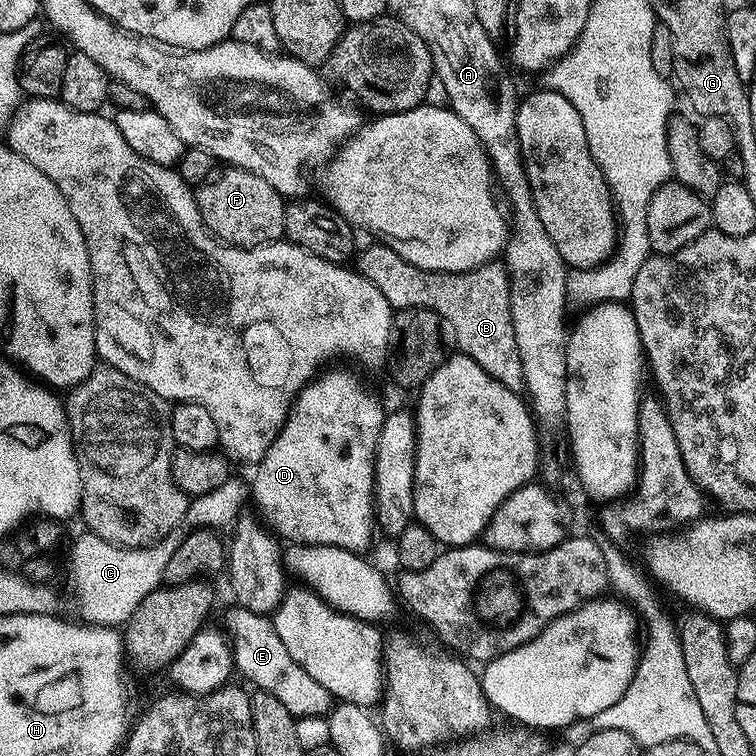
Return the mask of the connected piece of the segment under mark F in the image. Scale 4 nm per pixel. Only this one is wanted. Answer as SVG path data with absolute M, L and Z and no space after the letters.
M228 166L223 170L220 177L217 175L195 189L196 205L205 228L219 243L233 248L261 248L263 244L283 241L285 197L266 178L258 178L258 174L245 168Z

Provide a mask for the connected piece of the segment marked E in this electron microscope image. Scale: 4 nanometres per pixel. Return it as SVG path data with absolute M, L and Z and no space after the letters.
M239 606L224 616L224 628L230 641L232 659L237 673L241 672L253 685L253 689L274 694L286 710L297 718L301 716L323 716L333 707L334 697L290 658L290 650L286 650L282 638L278 638L278 630L272 625L271 619L262 614L254 614Z

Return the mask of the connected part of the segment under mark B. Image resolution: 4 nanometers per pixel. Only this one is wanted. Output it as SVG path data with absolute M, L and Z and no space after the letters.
M372 242L372 245L363 252L364 249L358 256L360 275L366 277L370 282L374 282L374 286L378 286L382 298L386 298L386 302L390 302L393 310L402 308L429 308L434 310L439 314L441 321L446 322L450 332L450 327L452 327L452 332L456 335L456 344L460 347L457 349L463 355L474 358L474 362L478 362L478 366L482 366L482 370L486 370L486 374L490 374L490 378L502 382L502 386L506 386L510 391L517 394L525 391L524 366L520 361L514 336L514 322L512 321L514 284L507 271L501 265L499 268L499 263L484 264L483 267L475 268L472 272L431 272L406 262L406 258L394 254L394 250L390 250L385 244L379 242Z

